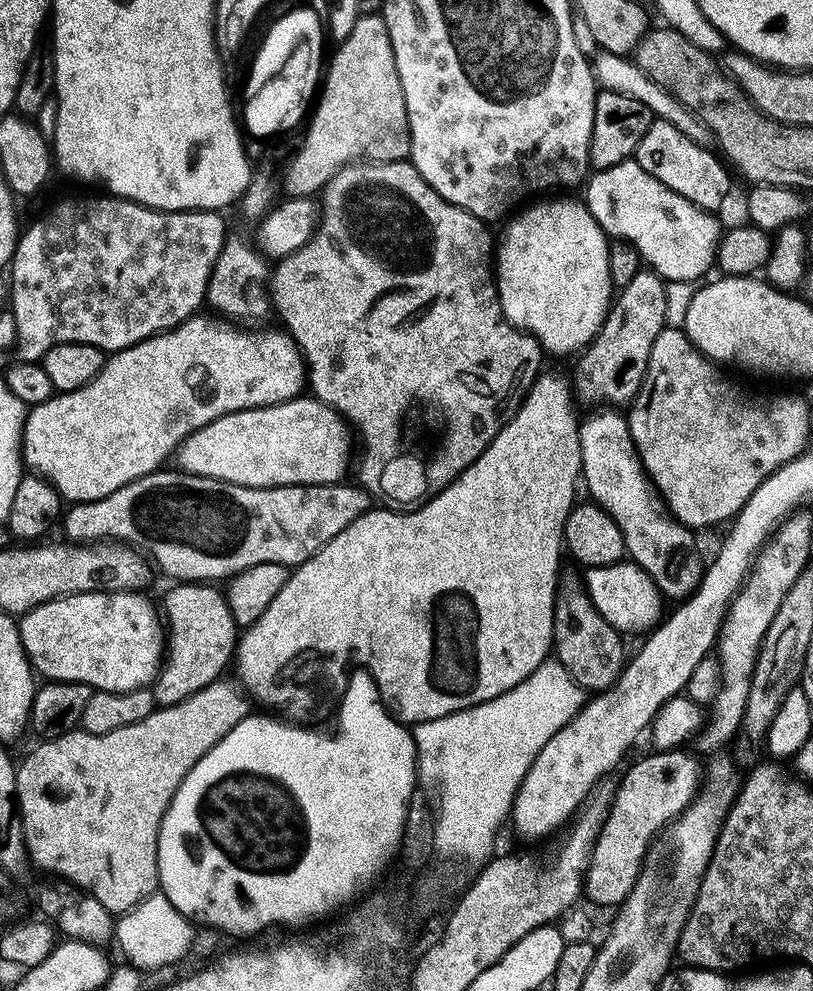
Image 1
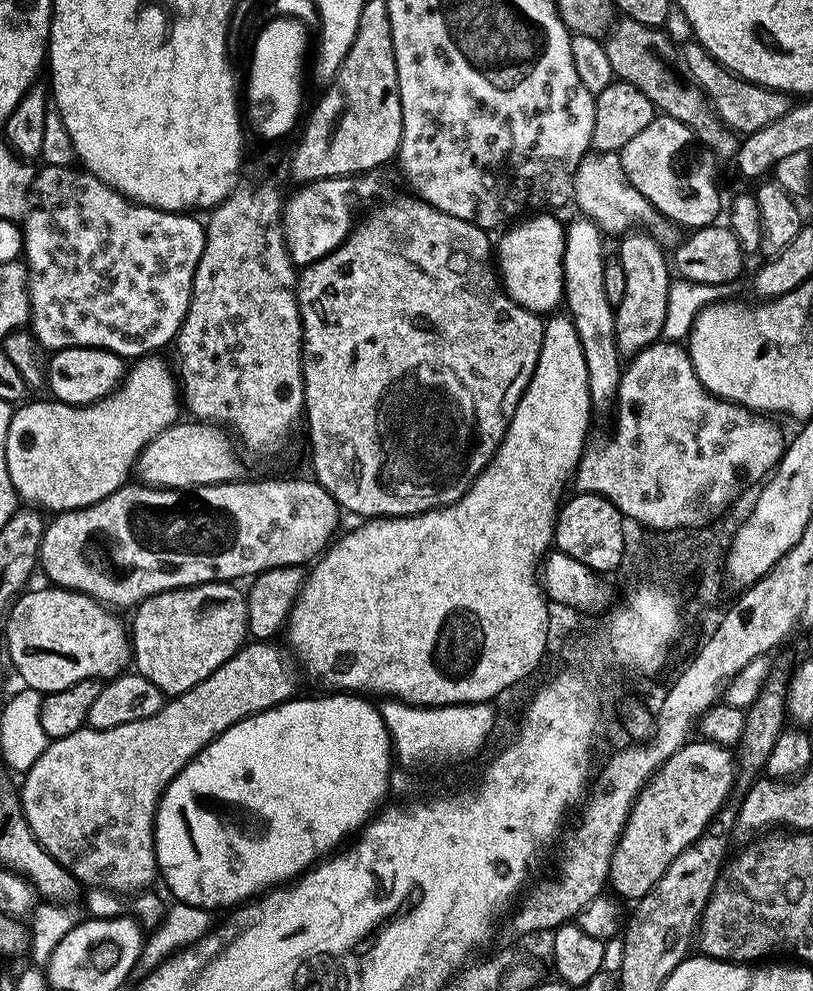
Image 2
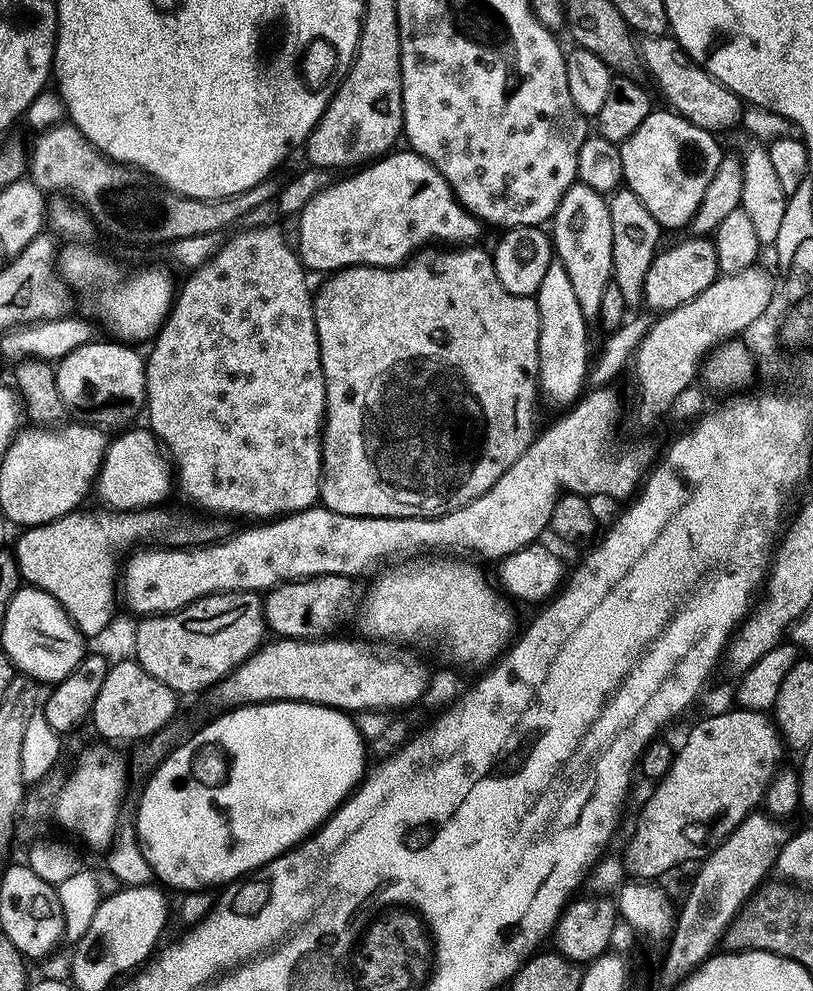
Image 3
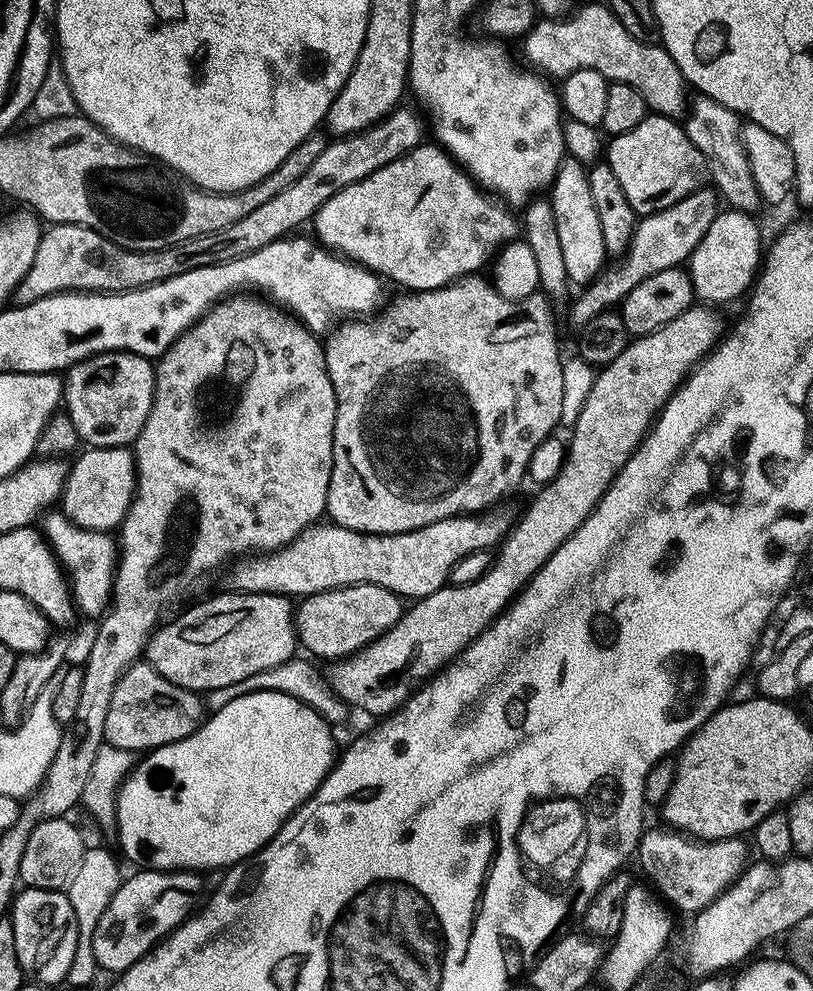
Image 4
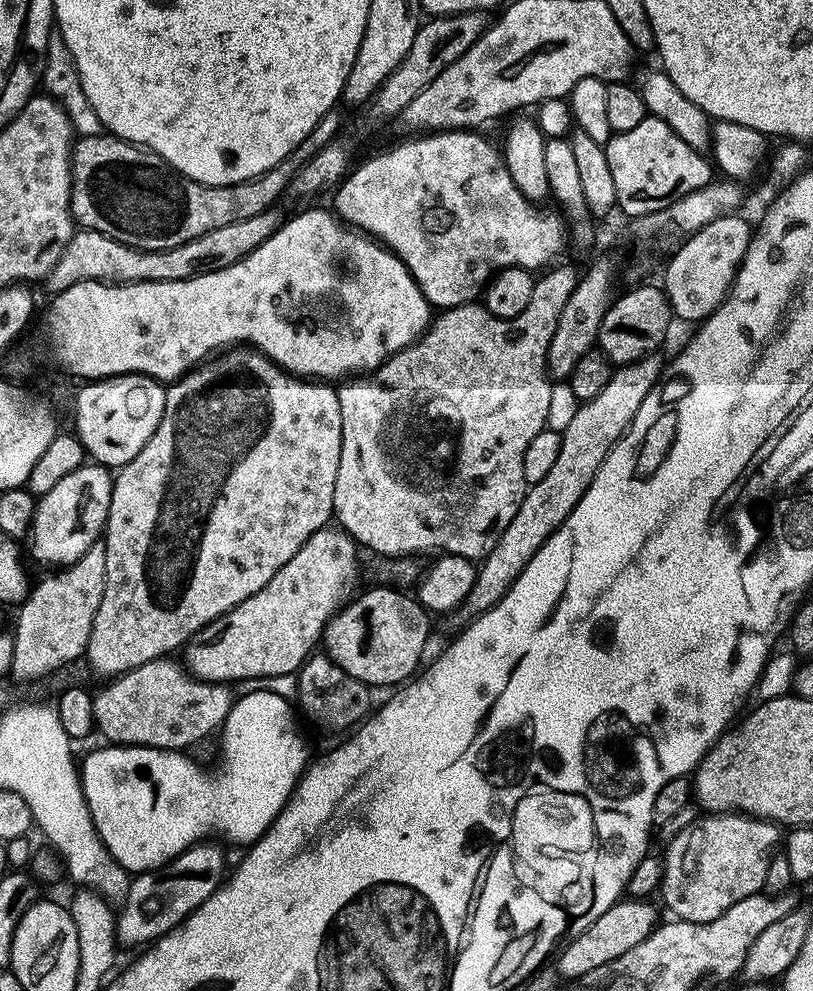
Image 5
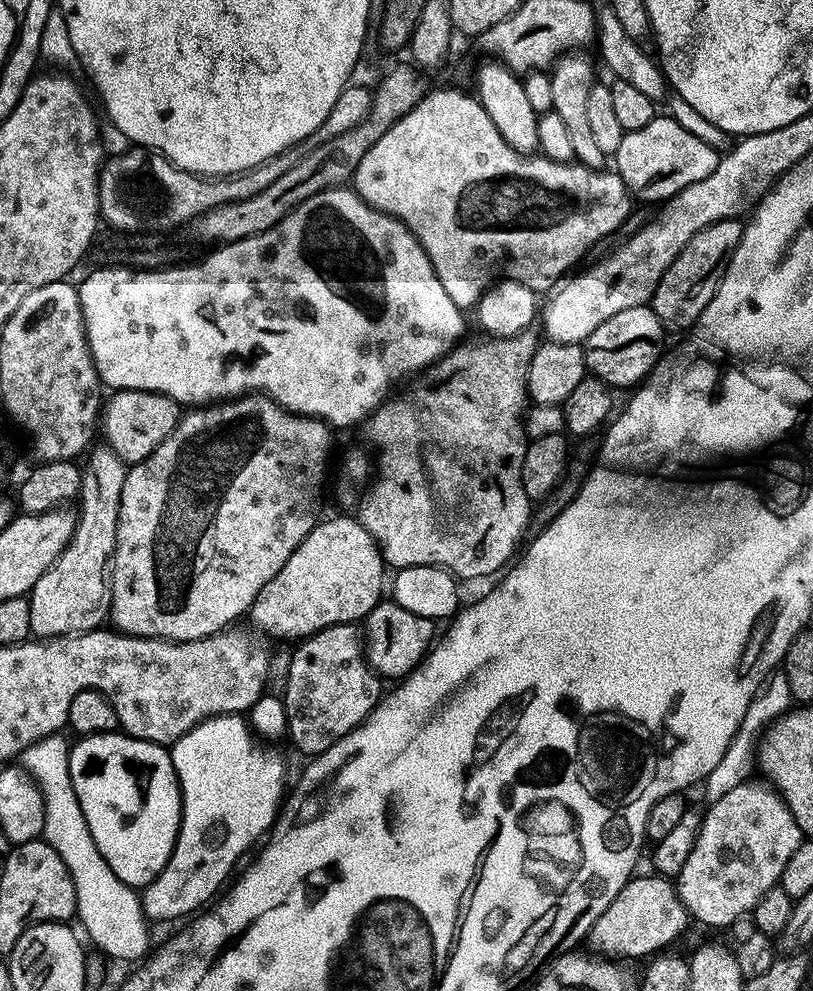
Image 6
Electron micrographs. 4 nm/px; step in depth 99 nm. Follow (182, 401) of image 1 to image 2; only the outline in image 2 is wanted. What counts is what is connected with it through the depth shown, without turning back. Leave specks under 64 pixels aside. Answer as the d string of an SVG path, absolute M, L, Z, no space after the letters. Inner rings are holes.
M149 354L141 356L135 361L136 364L127 369L124 373L124 381L120 383L120 387L116 388L106 398L102 398L93 404L64 404L55 398L47 398L48 400L36 400L33 404L24 402L13 411L10 418L10 426L6 430L6 470L10 470L10 482L14 486L17 497L25 505L35 506L40 510L47 510L49 513L69 512L75 508L85 508L94 502L98 502L102 498L106 498L110 494L114 494L119 488L123 488L129 483L130 477L133 475L136 467L136 460L140 456L141 450L147 446L158 434L162 434L162 430L166 430L171 424L177 423L182 416L182 396L178 391L178 380L174 375L173 369L163 360L163 355Z

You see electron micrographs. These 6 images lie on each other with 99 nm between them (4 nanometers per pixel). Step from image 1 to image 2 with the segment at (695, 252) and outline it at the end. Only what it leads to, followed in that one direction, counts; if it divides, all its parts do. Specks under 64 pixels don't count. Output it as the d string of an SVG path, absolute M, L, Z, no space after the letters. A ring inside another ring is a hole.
M594 152L586 156L576 171L576 180L575 205L579 206L587 219L594 220L607 235L620 236L633 228L642 227L658 238L663 237L665 241L673 238L672 231L665 232L668 226L663 216L628 177L617 153Z

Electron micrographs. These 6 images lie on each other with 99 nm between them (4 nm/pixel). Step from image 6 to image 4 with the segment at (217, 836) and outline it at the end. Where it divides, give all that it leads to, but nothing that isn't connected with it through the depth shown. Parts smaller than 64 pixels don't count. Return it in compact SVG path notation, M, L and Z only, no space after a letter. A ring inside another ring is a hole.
M140 870L137 876L132 876L121 883L120 888L110 899L105 913L98 920L97 928L93 934L93 956L97 965L111 974L119 974L126 971L134 962L138 962L148 952L153 951L156 945L164 939L168 933L179 928L190 913L197 907L196 899L200 896L200 880L195 871L181 870L178 872L161 872L159 870Z

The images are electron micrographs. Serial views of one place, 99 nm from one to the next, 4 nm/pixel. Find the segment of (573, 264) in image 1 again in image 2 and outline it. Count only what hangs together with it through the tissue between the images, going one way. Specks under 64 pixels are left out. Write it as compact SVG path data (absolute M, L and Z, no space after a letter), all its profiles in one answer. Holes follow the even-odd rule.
M532 214L520 222L525 222L525 224L517 223L512 226L517 226L517 228L509 227L503 235L505 234L505 242L512 245L502 249L501 252L499 249L498 252L498 276L502 281L504 291L511 300L537 314L551 313L555 309L552 307L556 303L559 305L564 298L564 233L566 228L552 216L555 215Z

